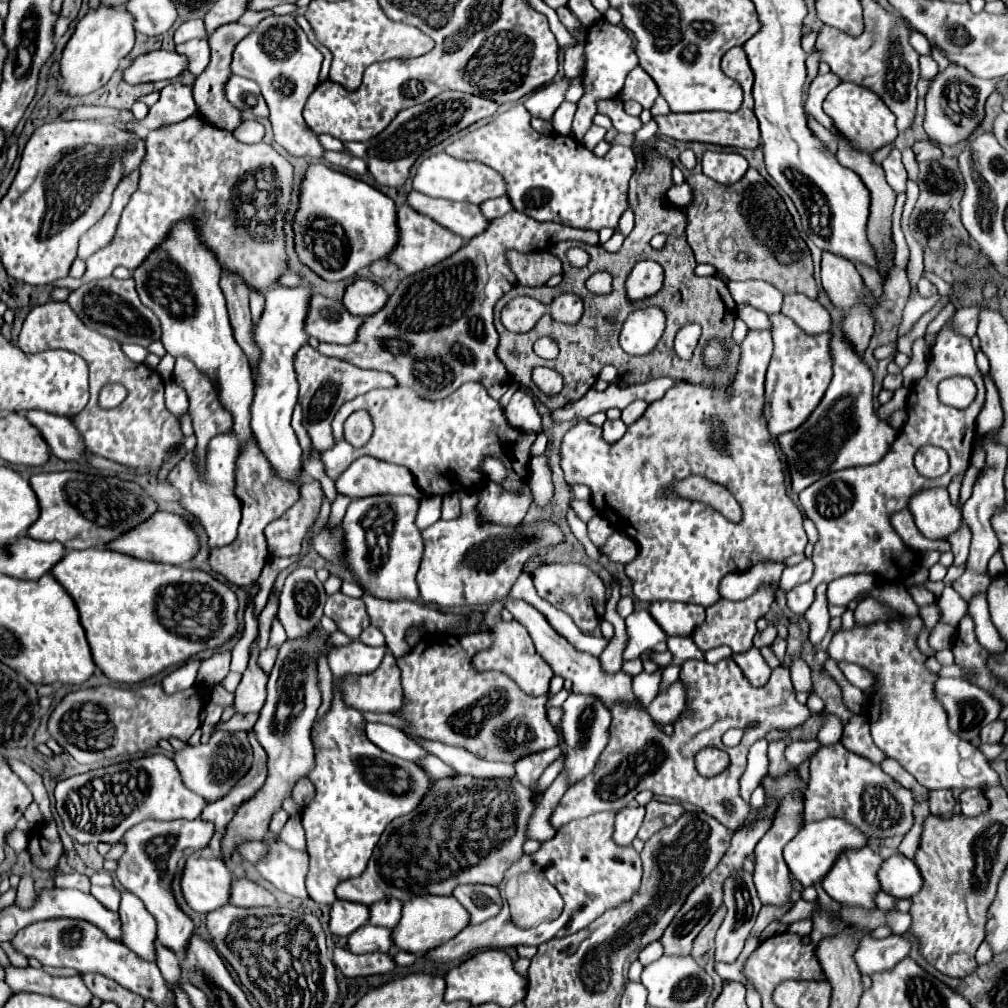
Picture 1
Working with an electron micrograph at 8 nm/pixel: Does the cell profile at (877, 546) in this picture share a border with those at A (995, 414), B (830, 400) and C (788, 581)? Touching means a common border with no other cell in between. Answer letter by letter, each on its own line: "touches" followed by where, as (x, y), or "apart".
A: touches (983, 403)
B: touches (852, 466)
C: touches (806, 581)

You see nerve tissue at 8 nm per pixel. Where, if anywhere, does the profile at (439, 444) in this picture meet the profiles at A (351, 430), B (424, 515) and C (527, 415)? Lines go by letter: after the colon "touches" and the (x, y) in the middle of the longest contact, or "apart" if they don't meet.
A: touches (371, 433)
B: touches (433, 494)
C: touches (515, 427)

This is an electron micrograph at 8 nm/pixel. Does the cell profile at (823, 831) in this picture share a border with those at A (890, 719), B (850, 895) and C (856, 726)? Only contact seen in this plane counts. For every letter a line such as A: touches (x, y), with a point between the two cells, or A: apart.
A: apart
B: touches (839, 857)
C: apart

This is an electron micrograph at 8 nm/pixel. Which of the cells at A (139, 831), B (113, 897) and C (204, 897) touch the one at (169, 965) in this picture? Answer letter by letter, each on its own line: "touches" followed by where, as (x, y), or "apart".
A: touches (168, 948)
B: apart
C: apart

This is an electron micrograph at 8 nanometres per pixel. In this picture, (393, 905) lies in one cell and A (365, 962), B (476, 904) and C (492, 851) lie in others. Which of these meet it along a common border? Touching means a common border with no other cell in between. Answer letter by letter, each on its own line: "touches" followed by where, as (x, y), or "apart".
A: apart
B: apart
C: touches (386, 897)

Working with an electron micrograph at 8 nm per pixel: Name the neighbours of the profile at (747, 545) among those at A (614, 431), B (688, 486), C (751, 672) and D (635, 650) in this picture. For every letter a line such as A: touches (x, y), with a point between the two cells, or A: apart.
A: touches (614, 442)
B: touches (704, 502)
C: apart
D: touches (657, 621)

